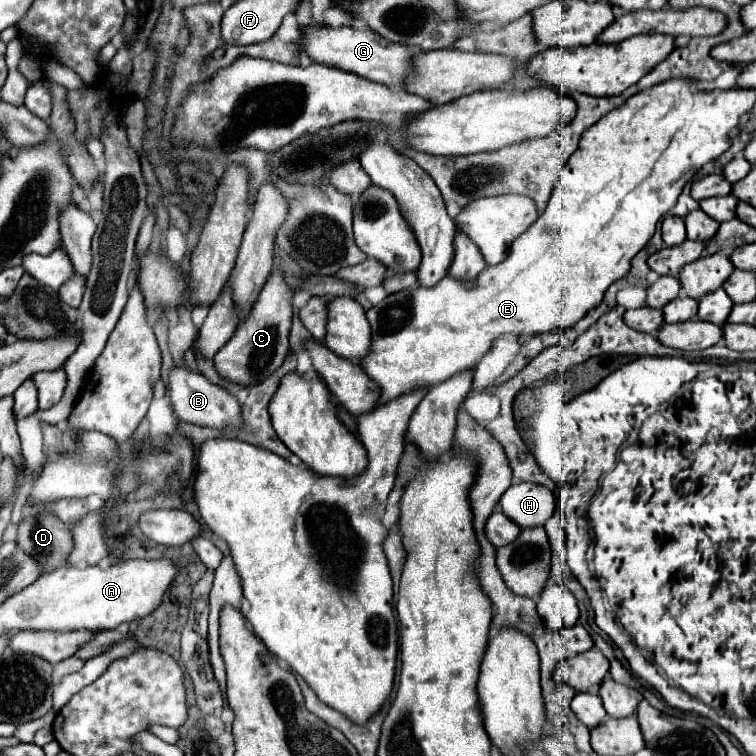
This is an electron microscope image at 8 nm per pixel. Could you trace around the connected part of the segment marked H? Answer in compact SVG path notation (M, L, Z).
M535 483L511 485L499 503L503 513L521 529L545 525L555 509L553 493L547 487Z

